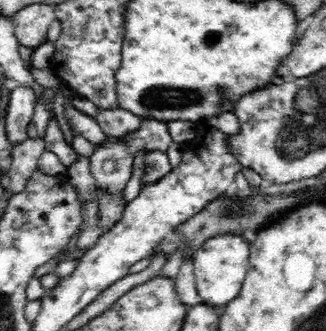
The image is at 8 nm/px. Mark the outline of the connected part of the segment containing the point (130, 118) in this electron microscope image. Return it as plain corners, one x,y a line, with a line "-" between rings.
114,108
114,110
99,110
95,119
106,136
121,141
123,136
136,132
144,118
126,109

